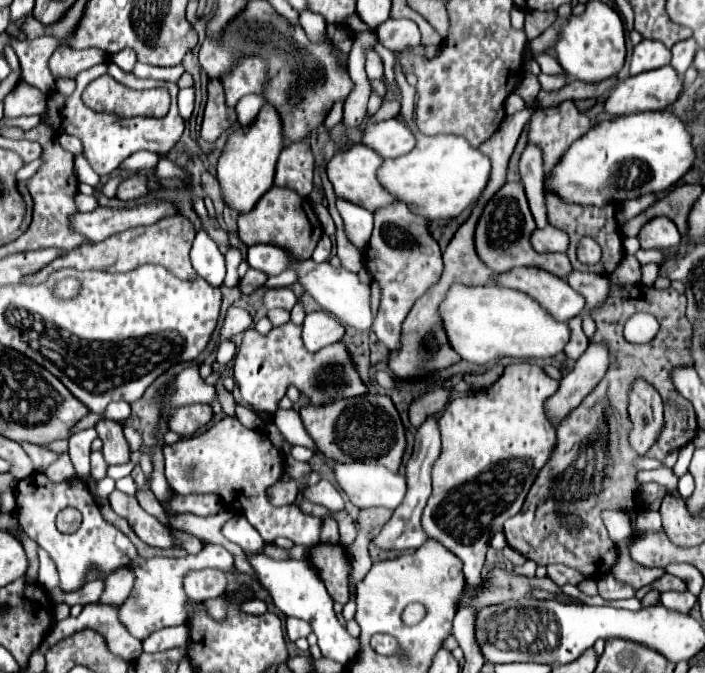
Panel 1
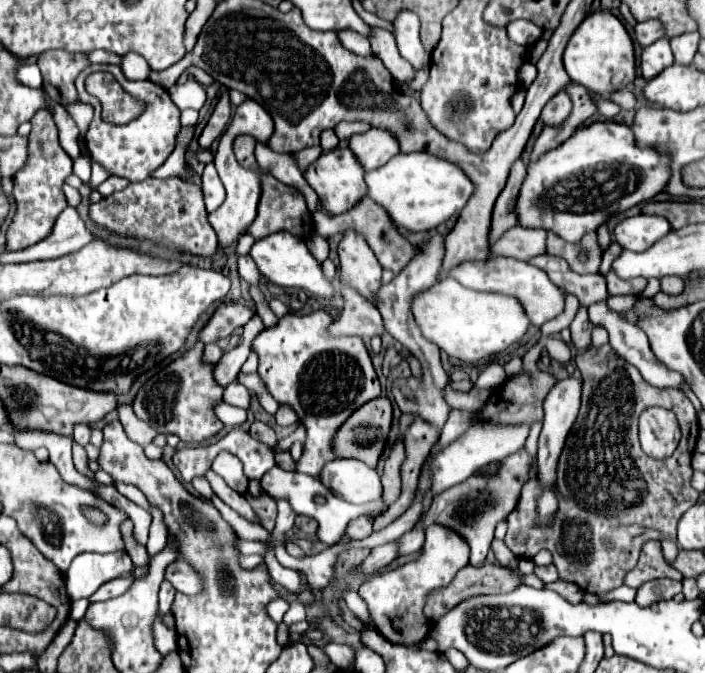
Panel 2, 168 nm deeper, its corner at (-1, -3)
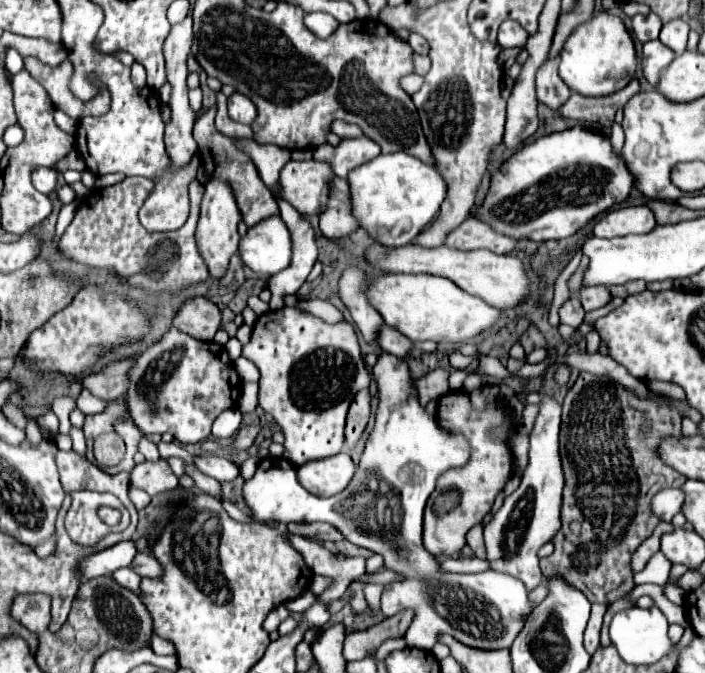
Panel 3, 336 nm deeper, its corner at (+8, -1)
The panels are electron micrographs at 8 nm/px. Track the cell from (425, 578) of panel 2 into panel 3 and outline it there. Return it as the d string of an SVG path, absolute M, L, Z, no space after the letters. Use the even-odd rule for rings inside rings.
M456 390L444 394L438 400L436 420L438 426L448 434L462 434L468 440L470 462L462 468L446 470L446 474L438 476L436 488L424 510L424 548L434 556L458 556L466 546L466 532L480 524L484 514L490 512L496 496L502 492L512 474L514 454L510 444L500 438L490 438L494 428L500 428L510 420L510 408L502 400L494 400L486 404L484 410L476 410L470 402L470 394Z

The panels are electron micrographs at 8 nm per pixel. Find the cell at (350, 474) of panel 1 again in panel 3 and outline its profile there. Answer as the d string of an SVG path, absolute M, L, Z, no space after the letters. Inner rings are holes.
M346 452L322 458L318 462L304 462L296 466L298 482L314 496L332 496L348 486L356 464Z

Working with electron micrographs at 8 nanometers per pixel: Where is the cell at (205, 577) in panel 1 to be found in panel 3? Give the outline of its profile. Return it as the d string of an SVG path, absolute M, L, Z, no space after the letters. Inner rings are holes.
M138 552L130 564L130 568L140 574L140 576L148 576L148 578L156 578L162 574L162 566L158 564L158 560L150 554L150 552Z

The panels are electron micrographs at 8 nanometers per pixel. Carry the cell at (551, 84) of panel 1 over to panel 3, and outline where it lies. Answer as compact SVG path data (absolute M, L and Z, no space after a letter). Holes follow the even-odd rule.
M632 80L624 90L612 96L604 96L604 98L586 98L572 92L568 102L560 108L560 114L564 118L574 118L580 122L596 122L604 128L610 128L614 124L616 110L622 108L638 92L640 92L638 80Z

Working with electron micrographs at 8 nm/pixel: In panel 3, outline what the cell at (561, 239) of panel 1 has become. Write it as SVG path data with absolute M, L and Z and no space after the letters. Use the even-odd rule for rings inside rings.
M470 216L466 218L466 222L462 222L462 226L458 226L446 236L446 246L456 250L486 248L486 250L492 250L494 254L508 254L514 250L516 240L494 232L490 226Z

